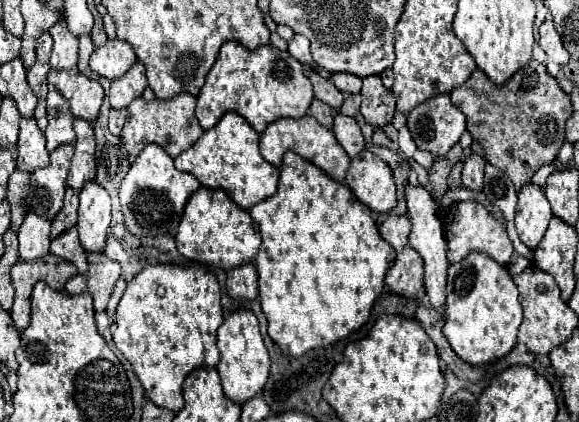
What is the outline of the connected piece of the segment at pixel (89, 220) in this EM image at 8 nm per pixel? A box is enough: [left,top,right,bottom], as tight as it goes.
[79,182,111,252]

